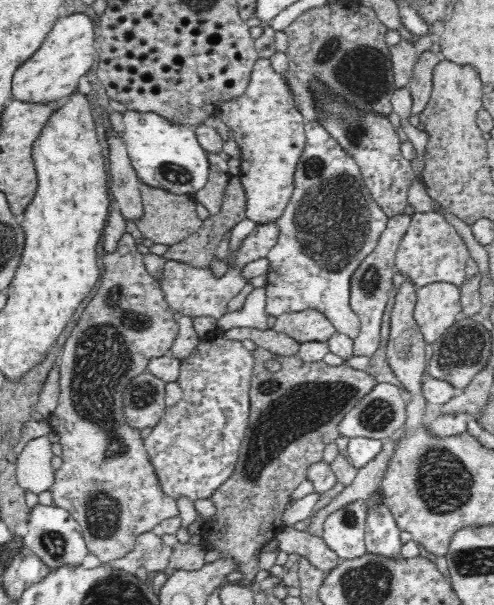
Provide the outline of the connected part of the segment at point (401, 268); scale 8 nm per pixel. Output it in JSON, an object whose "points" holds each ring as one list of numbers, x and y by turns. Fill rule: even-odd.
{"points":[[414,213,410,228,402,237,396,254,396,270,416,284,416,288,431,282,451,282,460,286,465,282,466,262,472,258,468,245,442,213]]}

